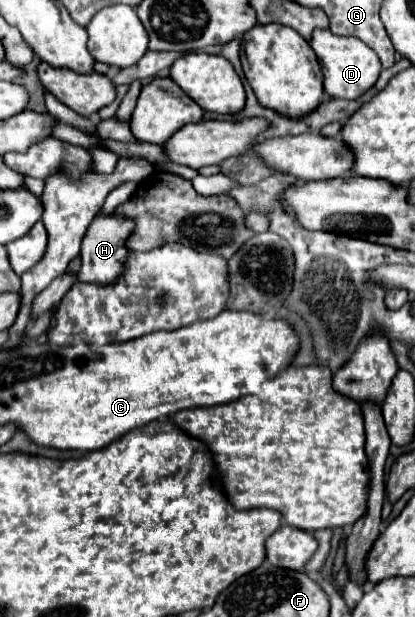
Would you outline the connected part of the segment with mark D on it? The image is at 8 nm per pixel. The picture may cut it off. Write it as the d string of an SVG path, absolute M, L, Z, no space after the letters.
M315 30L311 48L315 50L319 62L321 62L321 72L323 72L323 82L325 82L325 94L331 98L343 98L343 100L355 100L363 96L369 88L375 86L379 72L381 72L381 62L373 50L353 38L353 36L335 36L331 30Z

